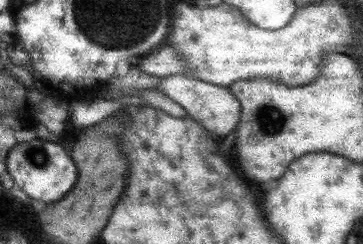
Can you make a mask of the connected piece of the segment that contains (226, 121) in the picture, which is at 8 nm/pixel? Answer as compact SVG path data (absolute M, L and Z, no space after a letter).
M176 75L160 79L157 89L184 107L187 115L202 123L217 136L227 136L240 121L241 105L226 87L212 85L212 83L206 83L185 75Z

